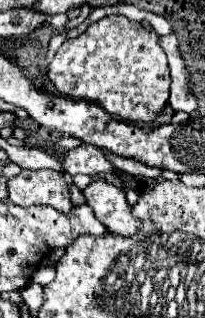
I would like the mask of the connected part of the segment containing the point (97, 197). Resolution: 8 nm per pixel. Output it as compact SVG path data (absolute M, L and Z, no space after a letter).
M93 179L83 195L95 217L113 233L131 237L139 227L139 221L131 215L131 205L125 199L125 191L111 185L105 179Z

